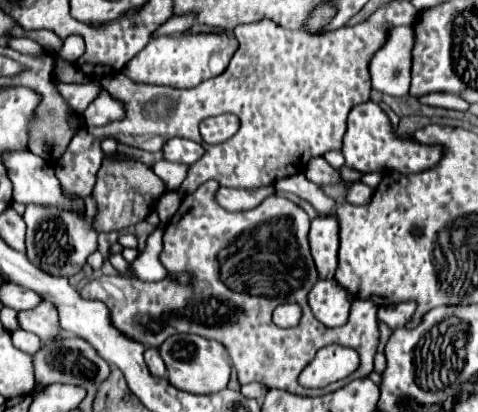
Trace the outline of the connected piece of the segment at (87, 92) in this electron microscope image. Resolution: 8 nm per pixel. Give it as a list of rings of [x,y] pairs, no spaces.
[[[54,78],[56,82],[56,90],[62,94],[62,98],[68,102],[68,106],[76,112],[84,112],[86,104],[90,104],[98,94],[98,86],[92,86],[92,82],[88,84],[64,84],[58,82],[58,78]]]

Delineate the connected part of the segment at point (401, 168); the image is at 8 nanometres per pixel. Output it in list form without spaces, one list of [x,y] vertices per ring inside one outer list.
[[[364,102],[354,106],[352,114],[348,116],[348,130],[344,134],[342,154],[346,158],[346,166],[358,172],[396,170],[400,174],[414,174],[436,166],[444,156],[444,148],[440,144],[420,144],[412,134],[408,138],[400,138],[392,128],[386,112],[374,102]]]

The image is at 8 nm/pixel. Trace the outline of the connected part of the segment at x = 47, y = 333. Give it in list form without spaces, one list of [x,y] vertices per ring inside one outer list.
[[[40,302],[32,310],[18,312],[18,324],[22,330],[28,330],[28,332],[34,332],[36,336],[40,336],[42,342],[54,340],[60,330],[58,312],[56,312],[54,304],[50,304],[50,302]]]

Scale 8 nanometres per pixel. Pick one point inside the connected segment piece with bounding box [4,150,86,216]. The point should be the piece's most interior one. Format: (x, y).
(34, 182)

